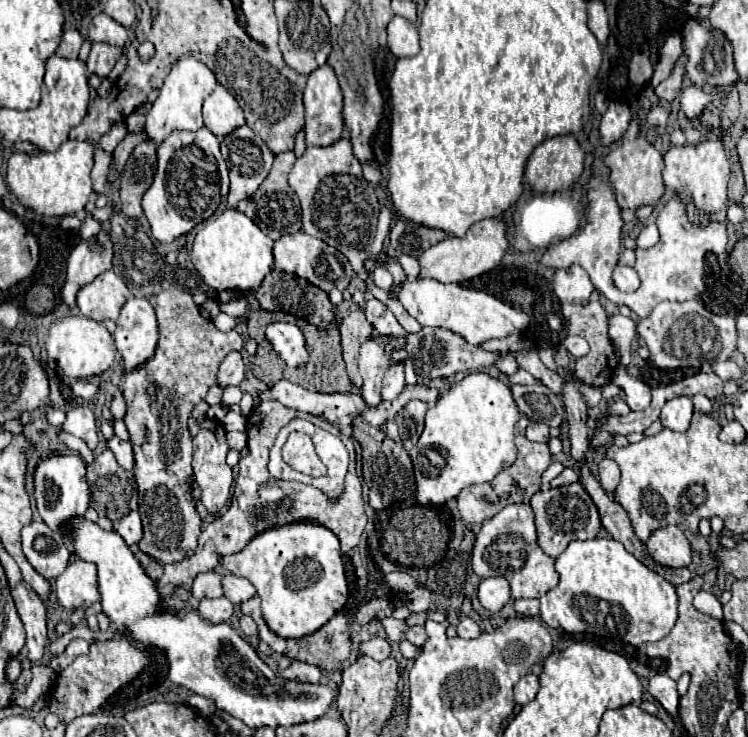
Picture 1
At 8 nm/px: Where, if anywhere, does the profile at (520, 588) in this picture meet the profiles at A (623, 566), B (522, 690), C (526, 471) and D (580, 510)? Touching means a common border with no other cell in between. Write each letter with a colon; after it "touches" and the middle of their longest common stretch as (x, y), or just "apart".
A: touches (557, 582)
B: apart
C: touches (501, 509)
D: touches (536, 534)

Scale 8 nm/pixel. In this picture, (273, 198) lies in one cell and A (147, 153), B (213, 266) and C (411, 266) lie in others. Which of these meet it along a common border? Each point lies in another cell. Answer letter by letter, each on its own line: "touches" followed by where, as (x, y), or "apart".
A: apart
B: touches (255, 223)
C: apart

